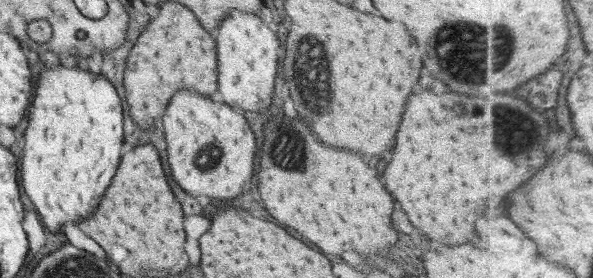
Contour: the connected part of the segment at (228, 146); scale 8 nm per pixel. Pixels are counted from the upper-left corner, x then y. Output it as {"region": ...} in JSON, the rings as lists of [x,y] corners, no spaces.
{"region":[[[179,90],[169,102],[160,127],[167,142],[168,162],[178,186],[192,196],[216,200],[236,198],[254,178],[256,138],[242,114],[222,102]]]}

